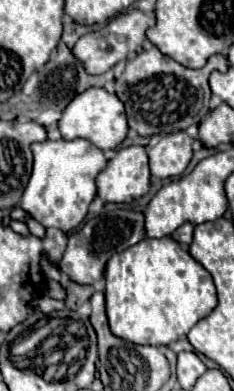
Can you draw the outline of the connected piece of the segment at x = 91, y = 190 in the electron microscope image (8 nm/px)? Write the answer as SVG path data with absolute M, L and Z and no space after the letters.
M86 139L74 141L42 141L32 145L34 153L34 169L30 181L24 189L20 207L38 223L48 227L58 227L64 233L76 229L86 213L88 205L98 195L96 175L106 167L104 153Z

